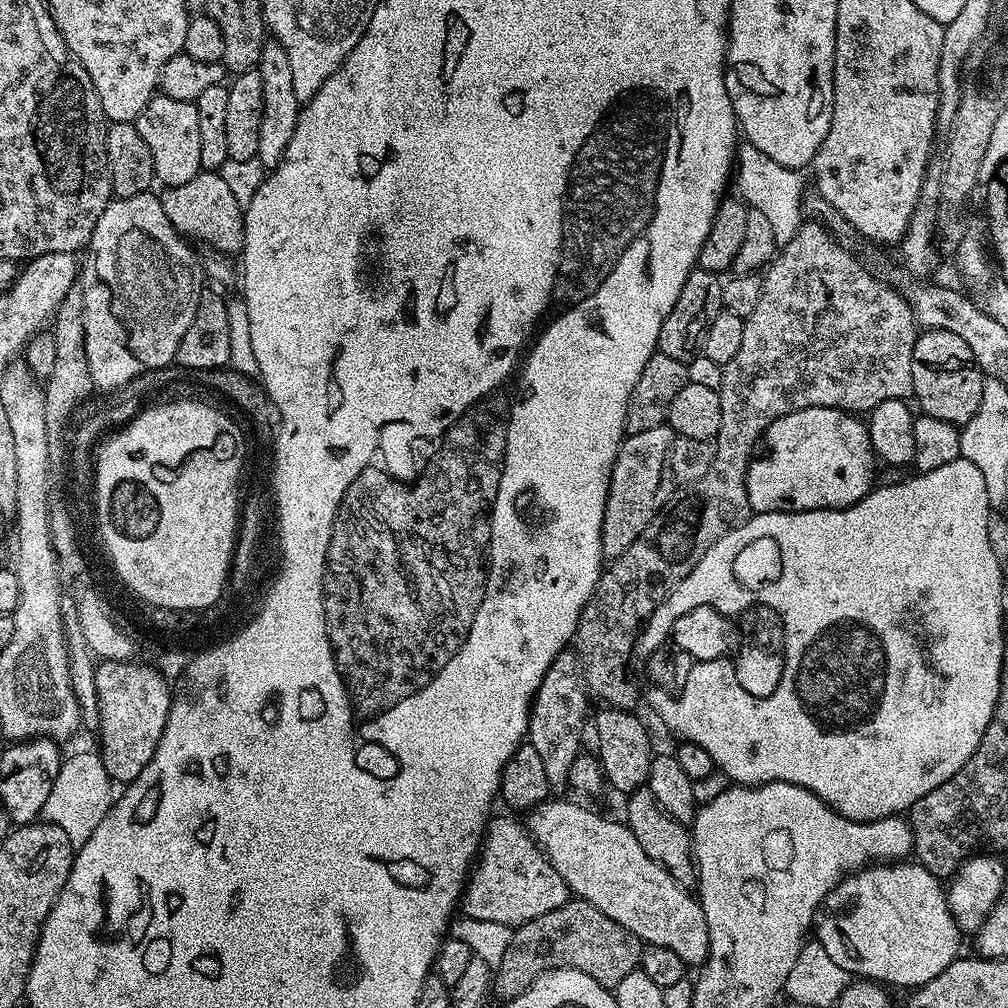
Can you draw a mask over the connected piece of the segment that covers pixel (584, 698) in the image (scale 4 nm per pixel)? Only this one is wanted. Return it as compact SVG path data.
M572 650L560 652L546 670L542 682L532 700L532 713L528 715L527 743L538 750L542 766L548 775L549 789L569 787L568 775L576 757L581 753L580 735L584 732L584 719L588 716L590 697L580 674L580 662Z

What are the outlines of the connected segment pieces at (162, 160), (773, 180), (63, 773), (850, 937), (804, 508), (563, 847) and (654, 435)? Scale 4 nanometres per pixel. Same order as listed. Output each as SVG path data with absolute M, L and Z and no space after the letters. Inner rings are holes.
M159 94L153 95L152 101L138 114L134 122L138 134L150 146L150 158L154 158L156 180L161 185L173 188L182 186L182 182L190 182L202 171L202 141L198 135L198 110L193 102L178 102L178 98L170 98Z
M744 142L739 145L734 161L734 184L740 187L739 195L749 208L759 210L774 229L774 238L777 245L783 246L798 234L802 221L805 219L803 171L781 166L774 162L774 158L762 154L758 146Z
M99 751L76 752L73 756L65 755L60 761L58 778L54 778L54 786L46 797L46 806L42 806L40 816L54 826L60 826L66 832L66 838L74 846L79 846L98 830L98 822L106 818L114 803L114 782L110 774L106 774L106 766L102 762Z
M881 862L867 868L862 868L855 874L845 876L844 879L836 885L834 891L828 895L826 911L823 914L817 915L814 921L814 936L815 939L819 940L822 944L827 954L830 954L834 962L836 962L838 966L842 966L842 970L848 972L853 977L867 978L885 986L897 984L900 988L908 988L907 990L919 988L921 984L930 982L930 978L938 978L938 974L942 974L942 970L946 970L946 966L950 966L952 961L957 959L959 952L956 951L959 950L960 939L962 939L960 927L954 922L952 911L948 906L945 885L941 883L934 874L930 874L930 870L926 870L924 865L919 862Z
M807 408L806 410L798 410L778 418L765 430L762 437L762 447L759 449L758 455L748 464L746 494L753 513L756 514L761 512L813 512L823 508L849 508L872 491L874 487L872 475L876 472L876 464L878 465L878 457L872 450L872 443L868 437L868 426L863 419L857 418L853 413L846 412L842 408Z
M555 798L544 800L539 807L529 811L527 816L526 827L528 831L535 838L545 856L548 857L548 860L554 866L554 870L558 870L558 874L566 882L568 891L573 897L582 899L590 906L602 910L602 914L606 914L606 918L614 918L614 922L618 922L618 926L626 926L626 930L630 930L630 934L637 936L644 944L666 946L670 950L674 950L674 954L678 954L678 958L682 958L682 962L686 966L692 966L692 964L696 964L695 966L703 965L708 958L708 927L706 926L706 914L702 910L699 899L689 889L681 886L665 868L658 866L658 862L654 862L654 858L650 858L650 854L646 854L646 850L642 850L638 838L634 838L634 834L628 828L627 823L621 822L619 819L617 819L618 821L603 820L598 813L591 812L590 809L583 808L582 805L575 804L572 800L555 800Z
M667 423L654 426L654 430L642 430L642 434L625 435L610 474L610 486L606 498L606 510L602 518L602 550L605 557L622 555L650 526L650 522L662 509L674 491L670 446L676 433Z

